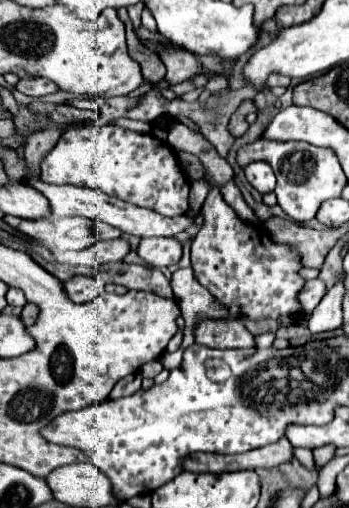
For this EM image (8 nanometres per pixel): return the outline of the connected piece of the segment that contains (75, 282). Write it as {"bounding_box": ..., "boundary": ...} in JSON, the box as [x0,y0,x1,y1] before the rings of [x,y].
{"bounding_box":[63,276,103,304],"boundary":[[[73,276],[71,280],[63,282],[63,290],[67,294],[67,298],[71,302],[77,304],[85,304],[93,298],[97,298],[99,294],[103,294],[103,282],[97,278],[89,278],[89,276]]]}

